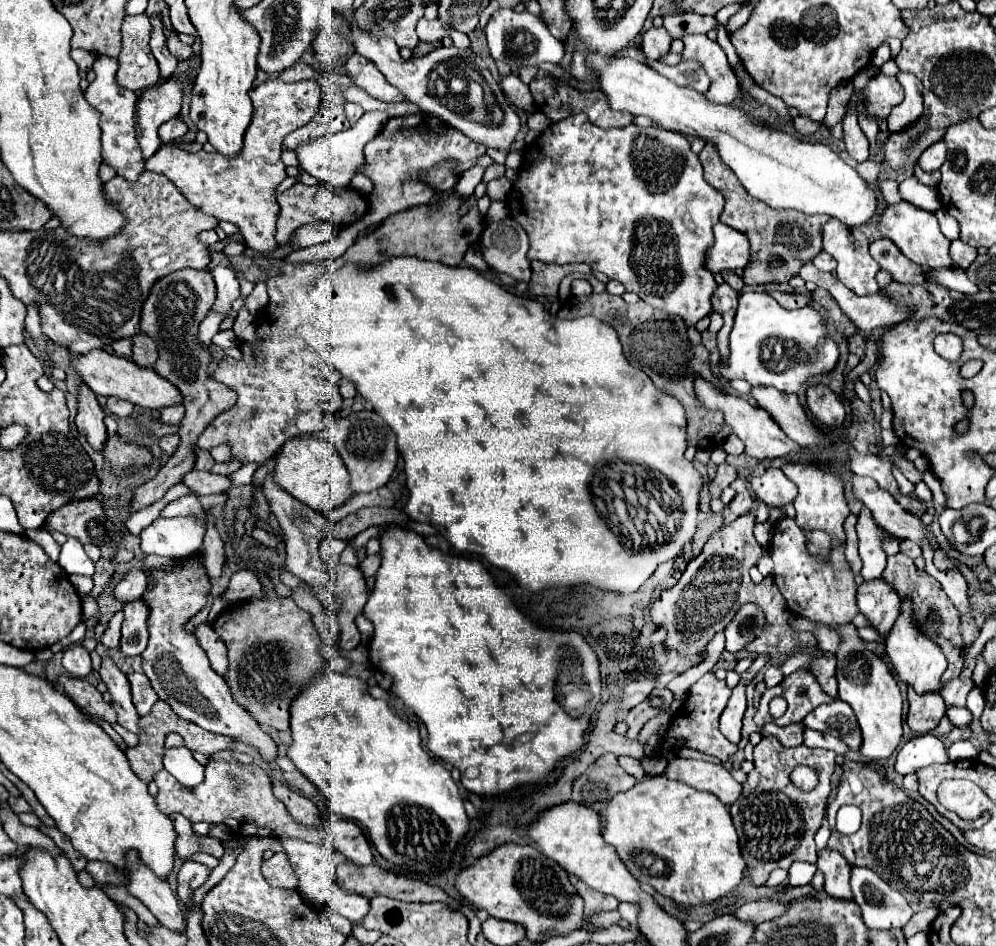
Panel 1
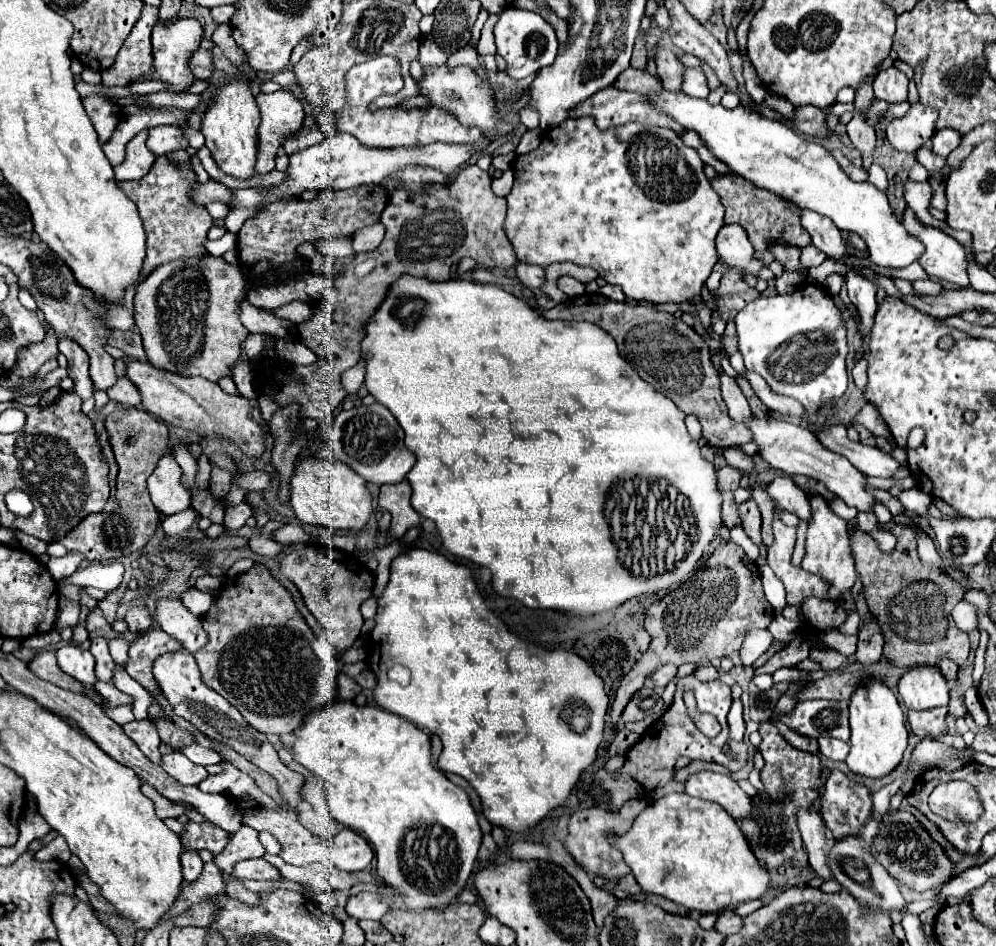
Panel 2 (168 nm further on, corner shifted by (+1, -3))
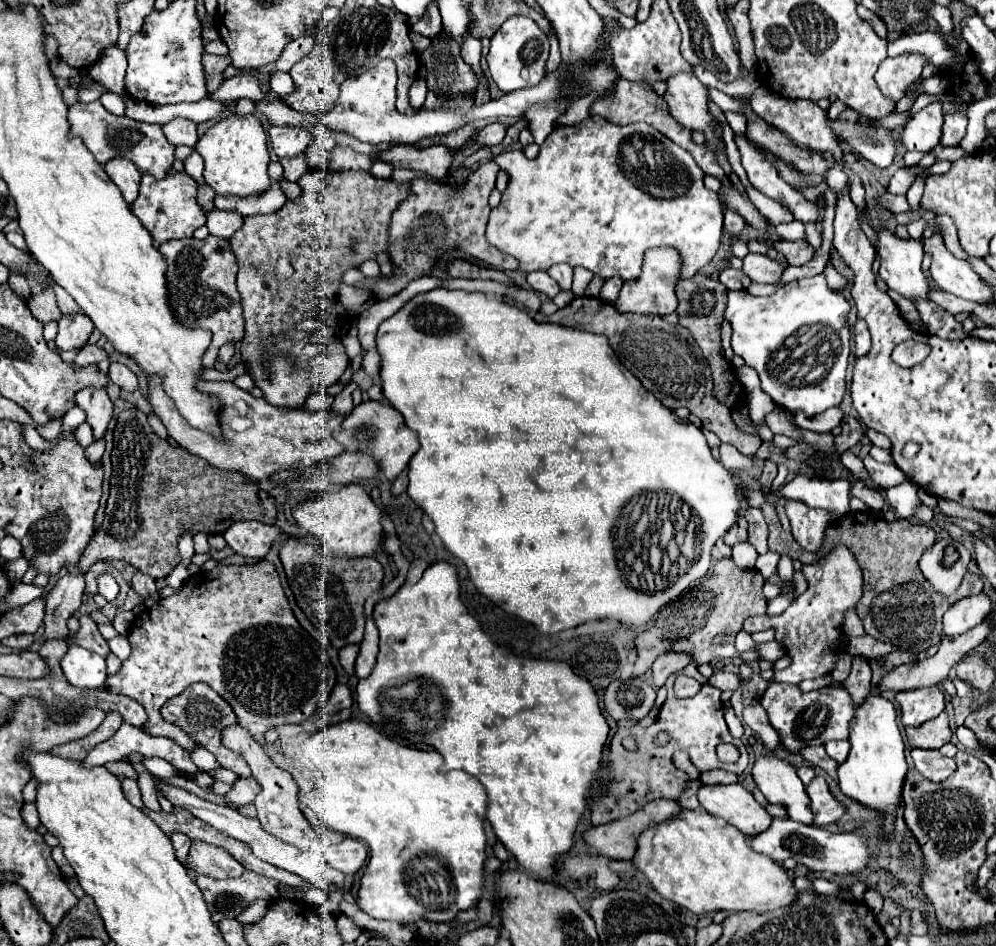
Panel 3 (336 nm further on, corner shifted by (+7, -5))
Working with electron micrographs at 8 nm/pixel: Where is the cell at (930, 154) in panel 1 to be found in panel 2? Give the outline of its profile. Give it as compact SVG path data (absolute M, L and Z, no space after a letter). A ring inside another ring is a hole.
M945 128L945 130L937 130L933 136L933 152L939 156L949 156L961 142L961 134L955 132L953 128Z

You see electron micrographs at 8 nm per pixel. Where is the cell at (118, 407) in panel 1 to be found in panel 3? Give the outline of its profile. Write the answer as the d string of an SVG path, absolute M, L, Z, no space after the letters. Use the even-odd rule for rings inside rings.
M113 362L109 366L109 378L113 384L117 384L121 390L125 392L135 392L139 390L139 380L135 376L135 372L131 372L125 364L119 364L119 362Z

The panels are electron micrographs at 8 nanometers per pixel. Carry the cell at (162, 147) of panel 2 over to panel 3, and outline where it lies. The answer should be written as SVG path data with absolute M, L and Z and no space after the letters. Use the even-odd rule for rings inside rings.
M99 100L91 104L71 106L69 124L73 132L83 138L85 146L91 150L91 154L99 164L123 156L133 160L141 168L141 172L149 172L153 176L165 176L175 162L175 146L165 138L161 124L145 124L145 122L127 120L127 116L113 116L101 106Z

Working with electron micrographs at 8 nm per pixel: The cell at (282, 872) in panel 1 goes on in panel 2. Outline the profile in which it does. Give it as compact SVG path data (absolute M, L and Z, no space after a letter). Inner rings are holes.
M263 858L237 862L231 870L231 876L239 880L281 880L281 874L277 874L277 870Z

